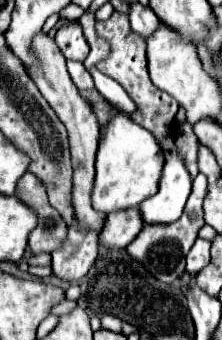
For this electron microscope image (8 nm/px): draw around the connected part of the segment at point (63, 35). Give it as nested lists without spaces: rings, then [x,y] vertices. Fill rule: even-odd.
[[[70,21],[56,31],[56,45],[60,47],[66,59],[76,59],[76,61],[84,61],[90,51],[82,33],[82,25],[78,21]]]

